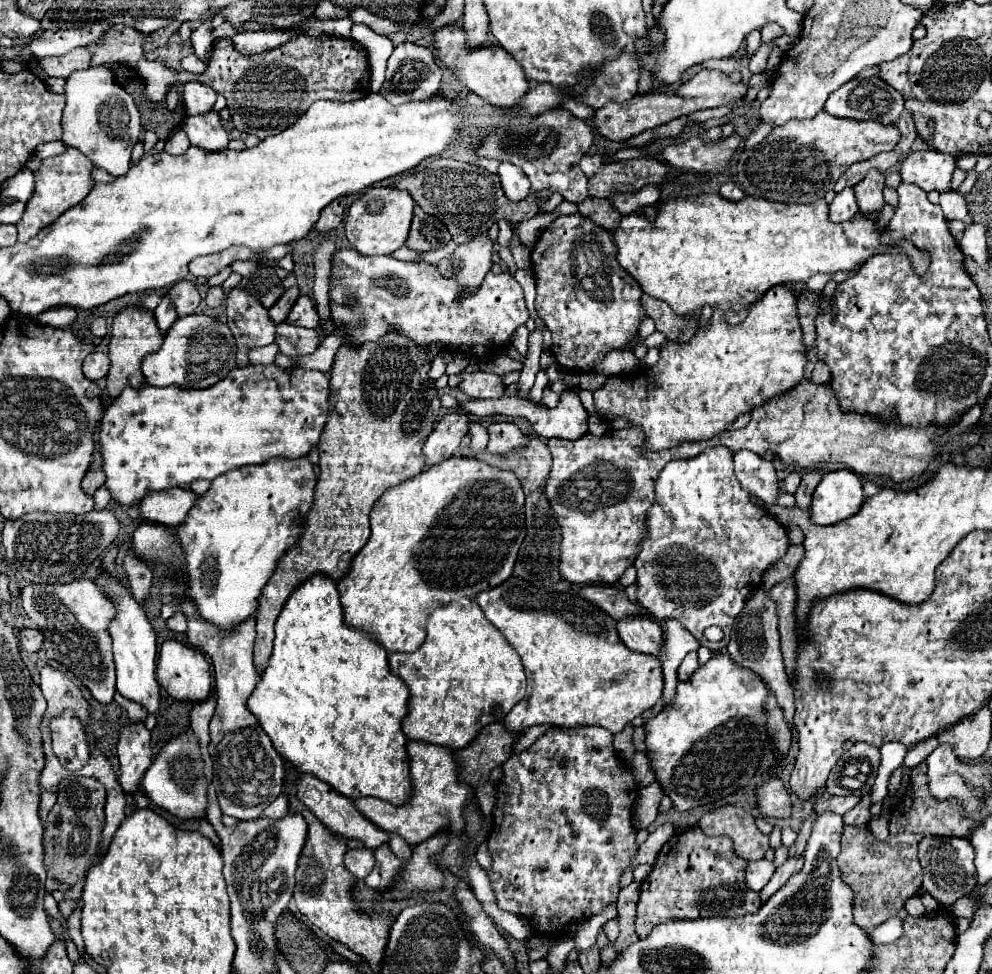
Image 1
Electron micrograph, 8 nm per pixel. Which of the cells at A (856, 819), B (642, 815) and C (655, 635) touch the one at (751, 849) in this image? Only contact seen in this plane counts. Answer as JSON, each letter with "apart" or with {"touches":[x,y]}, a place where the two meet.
{"A":"apart","B":"apart","C":"apart"}

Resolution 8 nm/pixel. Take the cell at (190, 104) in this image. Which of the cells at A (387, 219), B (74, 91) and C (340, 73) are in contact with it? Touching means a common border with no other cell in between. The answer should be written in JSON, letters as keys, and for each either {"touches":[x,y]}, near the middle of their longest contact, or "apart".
{"A":"apart","B":"apart","C":{"touches":[204,83]}}

